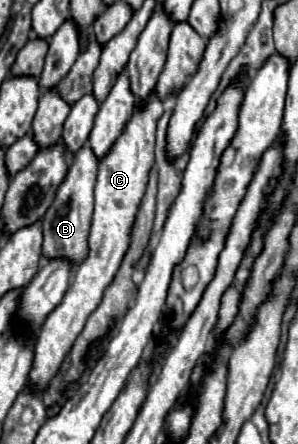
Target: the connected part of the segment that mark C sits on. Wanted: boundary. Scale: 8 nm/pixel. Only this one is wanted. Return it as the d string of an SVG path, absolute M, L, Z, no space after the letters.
M154 89L142 105L138 105L128 119L122 135L114 141L110 151L98 161L98 181L96 181L96 203L94 217L88 235L88 257L76 267L74 279L70 283L70 291L66 291L66 299L46 317L42 323L42 335L38 337L38 351L34 351L34 367L30 371L30 387L44 391L46 383L54 377L60 363L68 355L74 339L82 331L88 315L102 301L102 291L114 279L114 271L118 271L122 263L122 255L130 243L130 227L134 223L134 215L138 211L140 199L144 195L148 183L148 171L154 165L154 135L156 123L162 117L162 101L158 91Z

